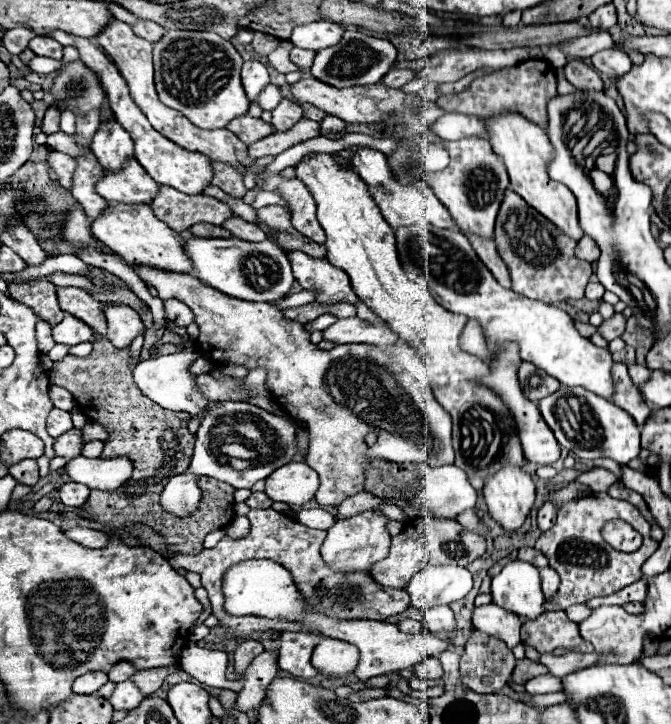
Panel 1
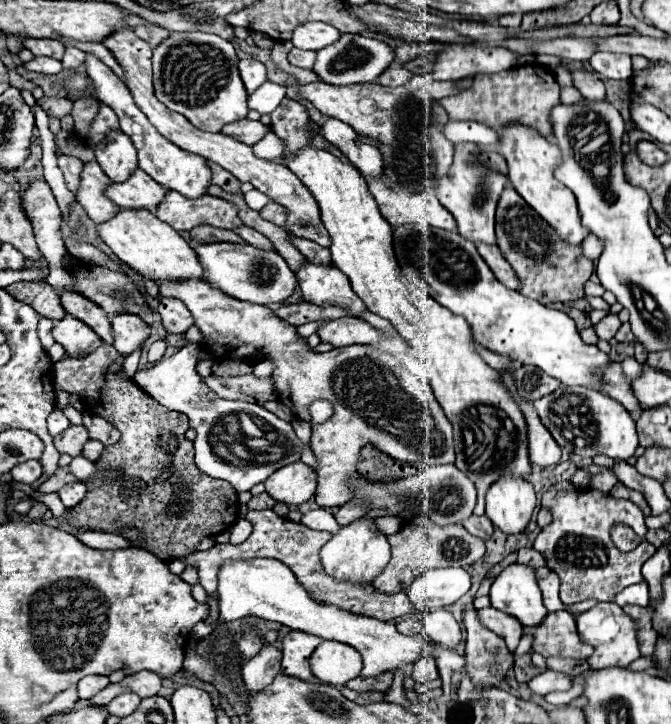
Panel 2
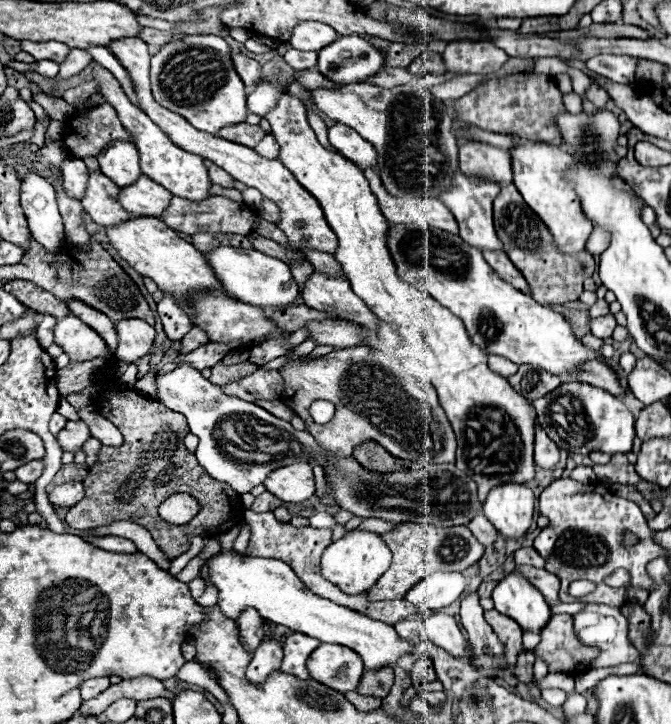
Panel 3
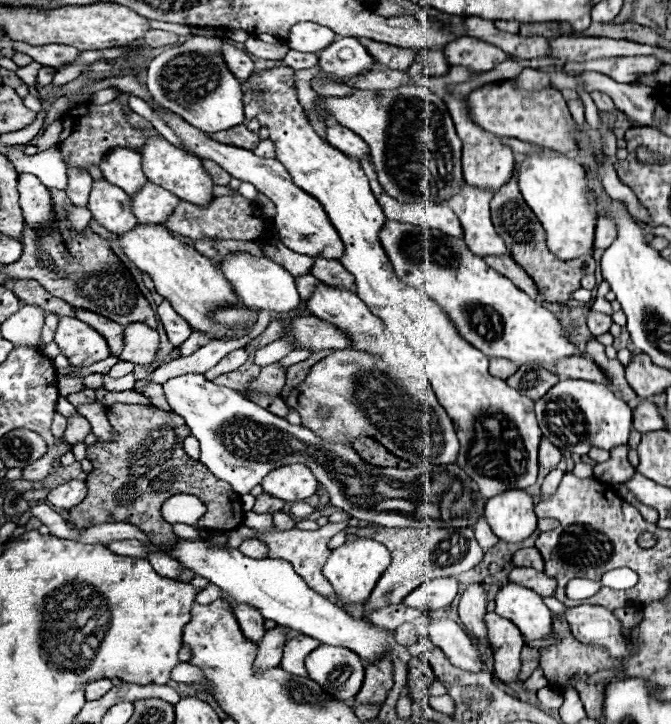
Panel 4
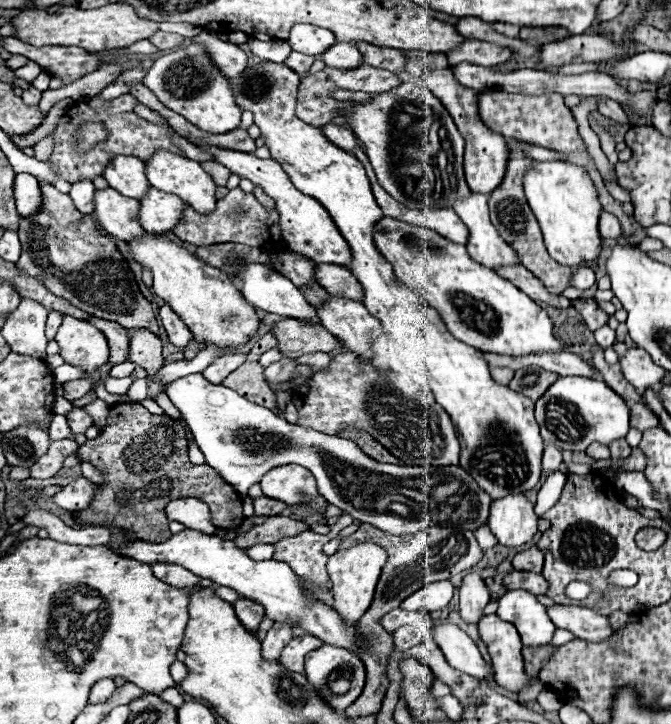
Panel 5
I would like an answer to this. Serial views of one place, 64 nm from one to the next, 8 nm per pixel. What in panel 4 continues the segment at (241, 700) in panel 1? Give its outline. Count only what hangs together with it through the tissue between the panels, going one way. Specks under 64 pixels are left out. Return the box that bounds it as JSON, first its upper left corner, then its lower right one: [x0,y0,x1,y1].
[254,628,286,674]

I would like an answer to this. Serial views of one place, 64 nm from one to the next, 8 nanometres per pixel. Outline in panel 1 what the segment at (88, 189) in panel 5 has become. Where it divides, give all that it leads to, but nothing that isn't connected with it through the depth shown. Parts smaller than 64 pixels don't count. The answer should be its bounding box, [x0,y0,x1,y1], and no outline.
[46,150,74,188]

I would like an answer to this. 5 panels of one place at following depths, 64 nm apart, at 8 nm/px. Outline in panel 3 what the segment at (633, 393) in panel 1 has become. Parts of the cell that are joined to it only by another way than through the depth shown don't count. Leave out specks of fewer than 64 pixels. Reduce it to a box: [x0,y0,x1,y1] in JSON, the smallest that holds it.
[580,360,626,398]

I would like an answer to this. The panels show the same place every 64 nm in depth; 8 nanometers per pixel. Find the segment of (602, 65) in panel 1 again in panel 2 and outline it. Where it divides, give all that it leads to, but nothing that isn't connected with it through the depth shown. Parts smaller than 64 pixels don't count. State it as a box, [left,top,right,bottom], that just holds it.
[590,52,632,80]

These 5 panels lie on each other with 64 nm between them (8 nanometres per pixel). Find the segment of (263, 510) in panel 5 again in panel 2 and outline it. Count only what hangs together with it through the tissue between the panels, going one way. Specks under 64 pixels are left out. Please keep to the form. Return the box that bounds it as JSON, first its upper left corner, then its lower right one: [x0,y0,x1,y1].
[248,492,276,510]

